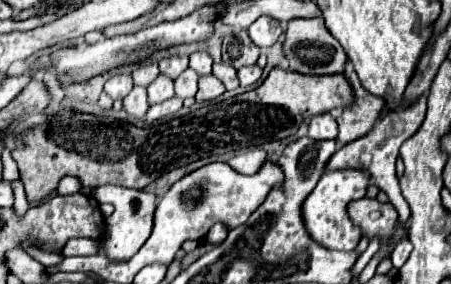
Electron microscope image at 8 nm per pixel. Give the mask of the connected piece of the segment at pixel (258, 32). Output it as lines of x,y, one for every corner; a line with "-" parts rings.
258,17
250,27
248,27
248,35
250,39
258,45
258,47
270,47
278,41
278,37
282,35
282,27
278,21
274,21
272,17

